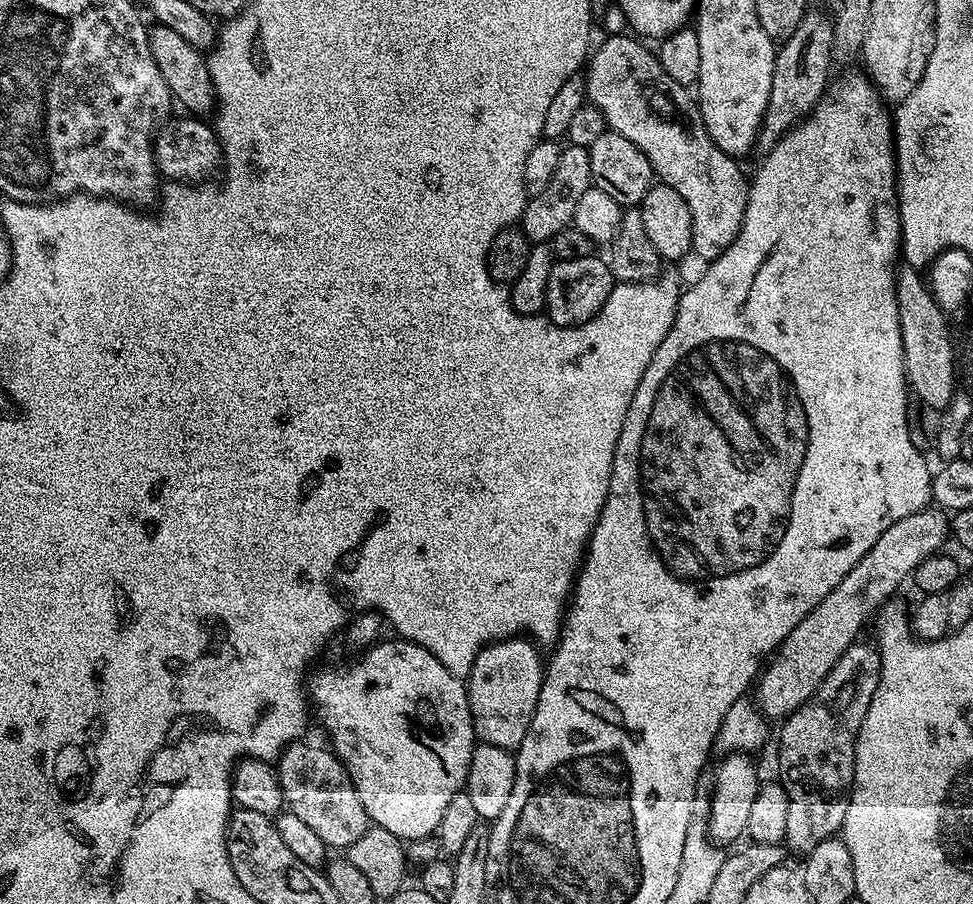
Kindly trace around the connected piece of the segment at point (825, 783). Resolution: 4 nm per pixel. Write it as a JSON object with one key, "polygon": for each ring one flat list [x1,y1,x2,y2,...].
{"polygon":[[875,643,852,644,844,651,842,658,838,658,830,674,826,674,826,678,810,699,783,721,784,729,780,732,779,779,790,802,784,839,792,852,793,850,801,854,812,852,820,842,833,839,843,829,848,798,858,780,858,741,862,718,866,718,870,702,878,692,881,670,880,650]]}

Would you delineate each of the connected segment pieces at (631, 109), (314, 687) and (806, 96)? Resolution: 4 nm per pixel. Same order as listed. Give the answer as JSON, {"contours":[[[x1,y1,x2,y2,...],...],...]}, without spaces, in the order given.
{"contours":[[[612,34,604,40,600,45,595,45,594,51,591,53,590,59,586,64,586,73,583,77,584,91,586,93,587,103,593,104,604,116,604,123,611,131,616,132,622,138,626,138,630,142,634,142,634,146,638,146,638,150,642,150,642,154,646,154,646,158,650,162,653,173,658,177,659,183,670,186,674,190,678,190,678,194,682,194,686,206,690,206,690,214,692,215,692,252,700,255,704,262,711,262,718,259,721,254,730,246,730,242,734,242,734,238,738,238,738,230,744,221,746,214,746,202,748,201,748,190,750,187,749,177,744,177,744,172,739,168,737,161,733,157,727,156,721,148,718,148,714,141,710,138,710,134,704,129,704,120,700,116,700,109,697,101,694,99,687,87,678,82,674,82,674,78,670,78,670,74,666,74,666,70,662,70,660,60,657,58,655,51,647,43,641,42,632,34]],[[384,638,372,645,359,658,353,659,349,668,313,671,306,692,315,719,317,716,324,723,332,739,331,751,344,763,369,821,407,842,437,831,446,806,468,783,470,758,478,741,472,729,465,681,450,674,430,650,409,640,391,639]],[[809,10,794,34,777,47,774,62,774,82,770,82,770,102,766,106,764,125,760,127,758,148,768,153,801,120,805,120,820,103,829,87,828,71,834,67,832,59,832,20,822,13]]]}

